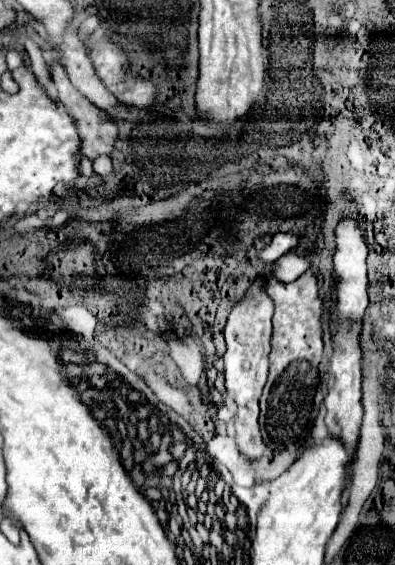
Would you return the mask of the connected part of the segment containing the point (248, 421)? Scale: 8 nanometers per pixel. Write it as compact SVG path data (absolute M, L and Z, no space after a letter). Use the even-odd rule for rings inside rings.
M257 279L241 305L235 305L227 325L225 325L225 341L227 351L223 355L225 363L225 393L235 401L237 411L233 417L233 439L239 449L239 453L247 459L259 459L259 457L273 457L273 451L261 441L259 433L259 397L263 391L263 385L269 375L269 339L271 339L271 317L273 317L273 303L269 297L265 297L265 279Z

